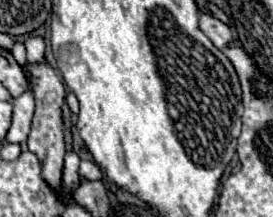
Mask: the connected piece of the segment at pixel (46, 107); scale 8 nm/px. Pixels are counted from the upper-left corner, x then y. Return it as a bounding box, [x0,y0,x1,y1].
[25,59,66,193]

